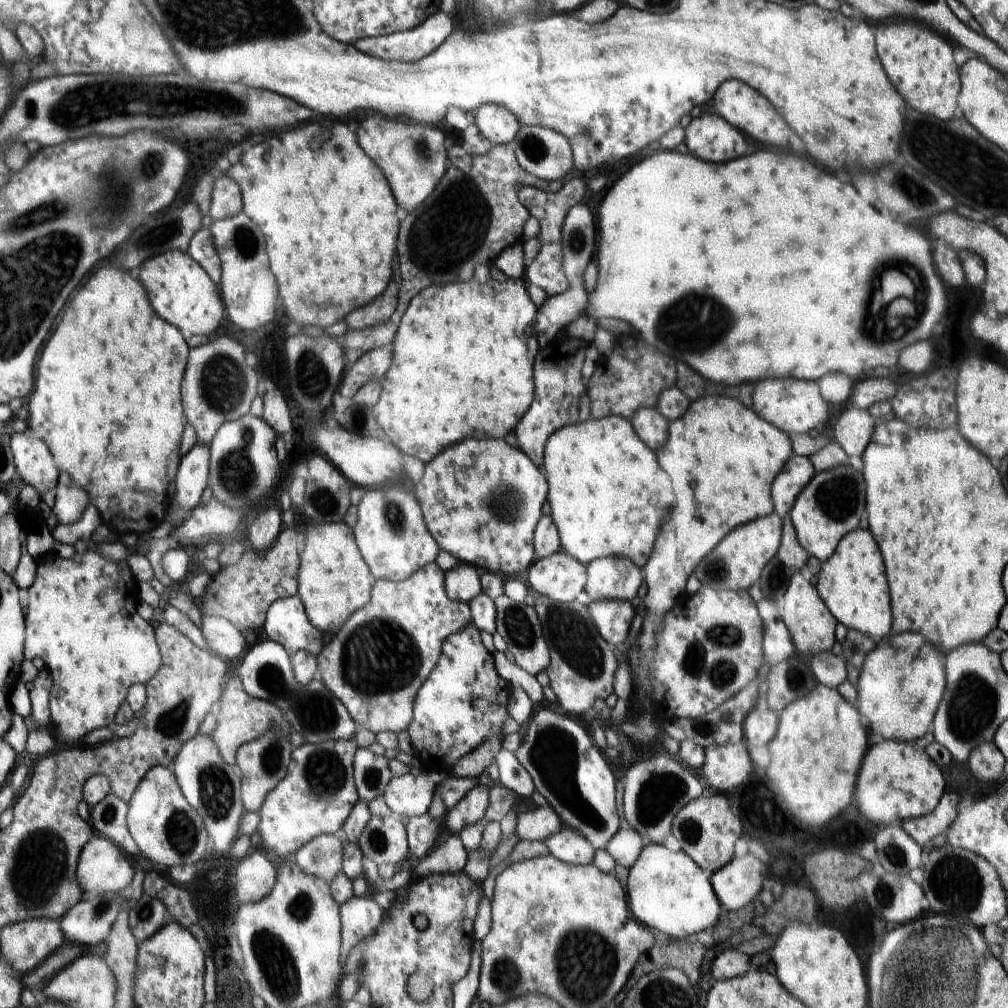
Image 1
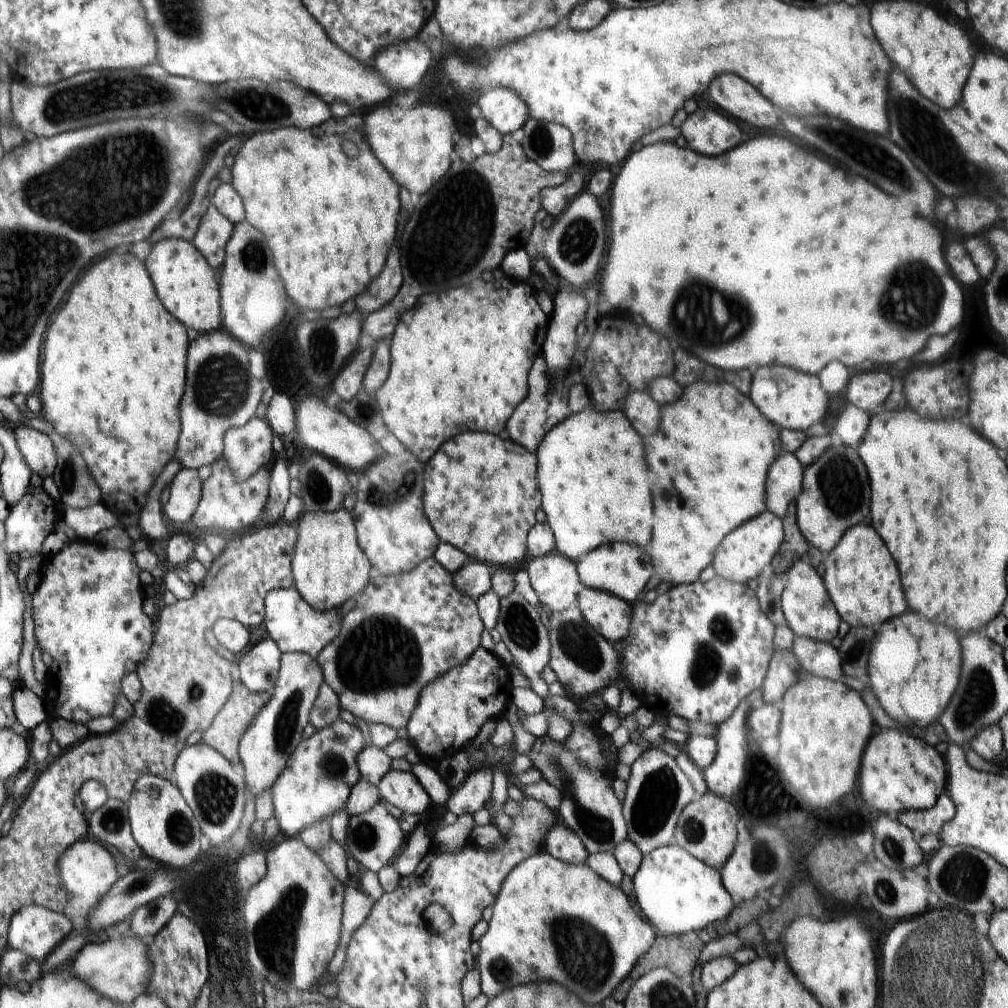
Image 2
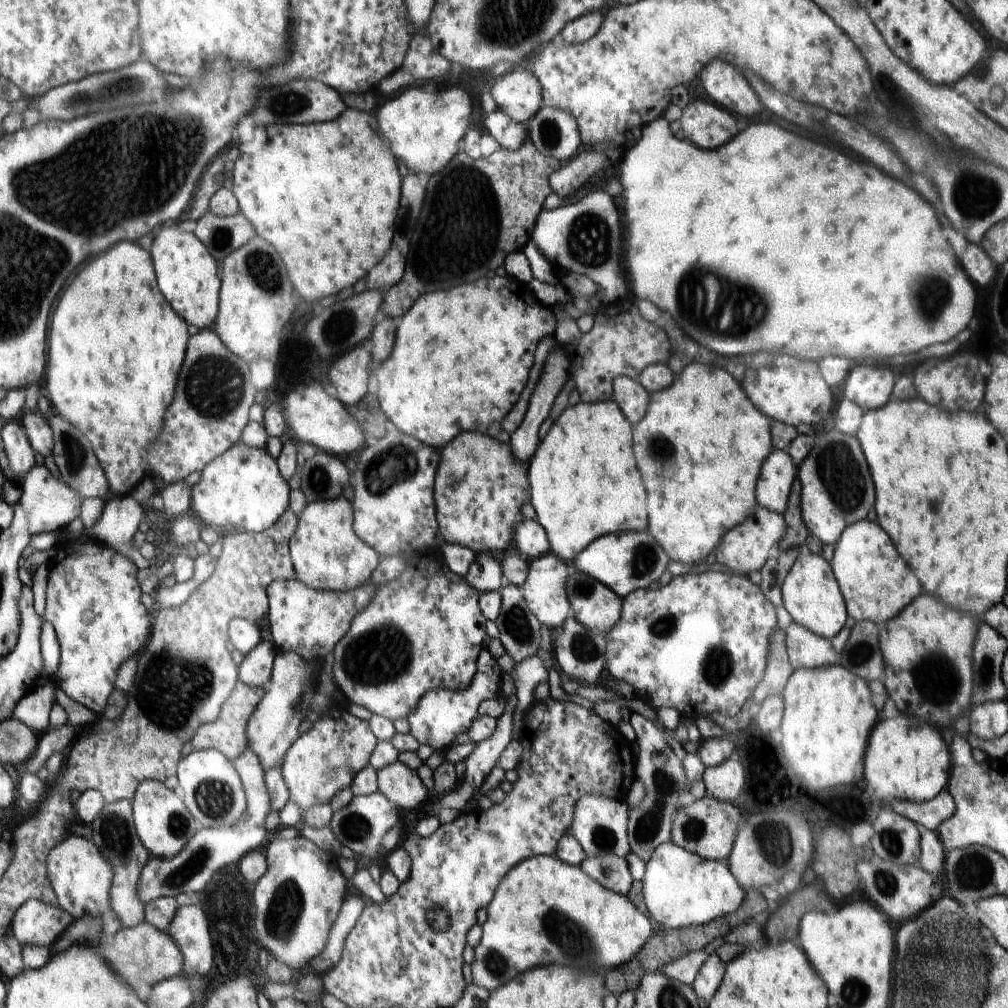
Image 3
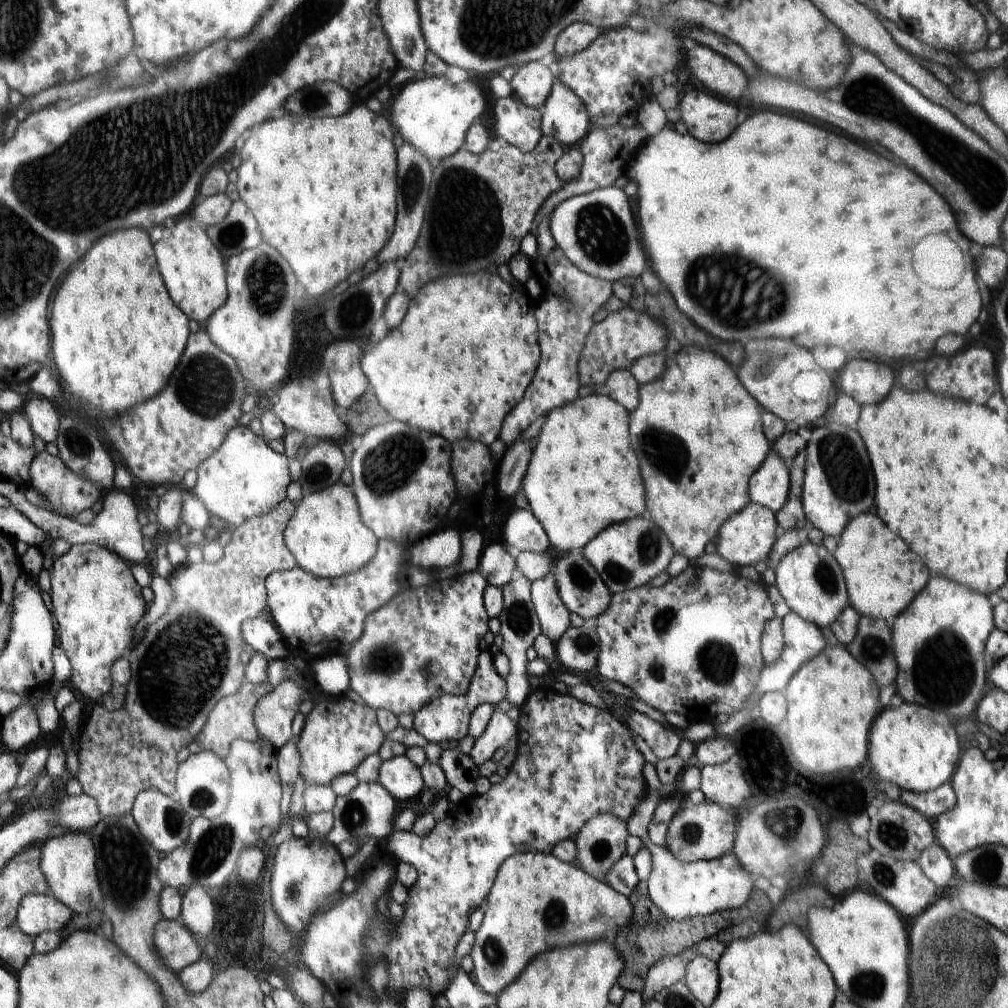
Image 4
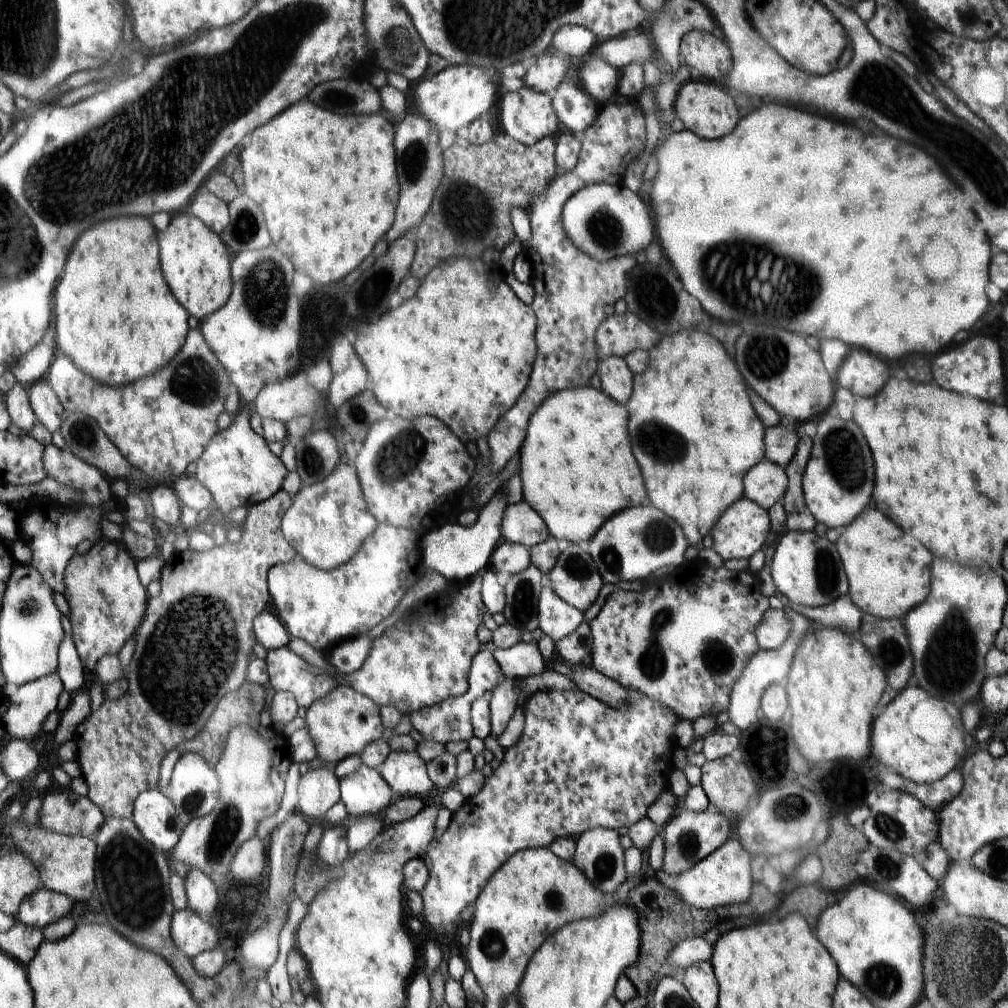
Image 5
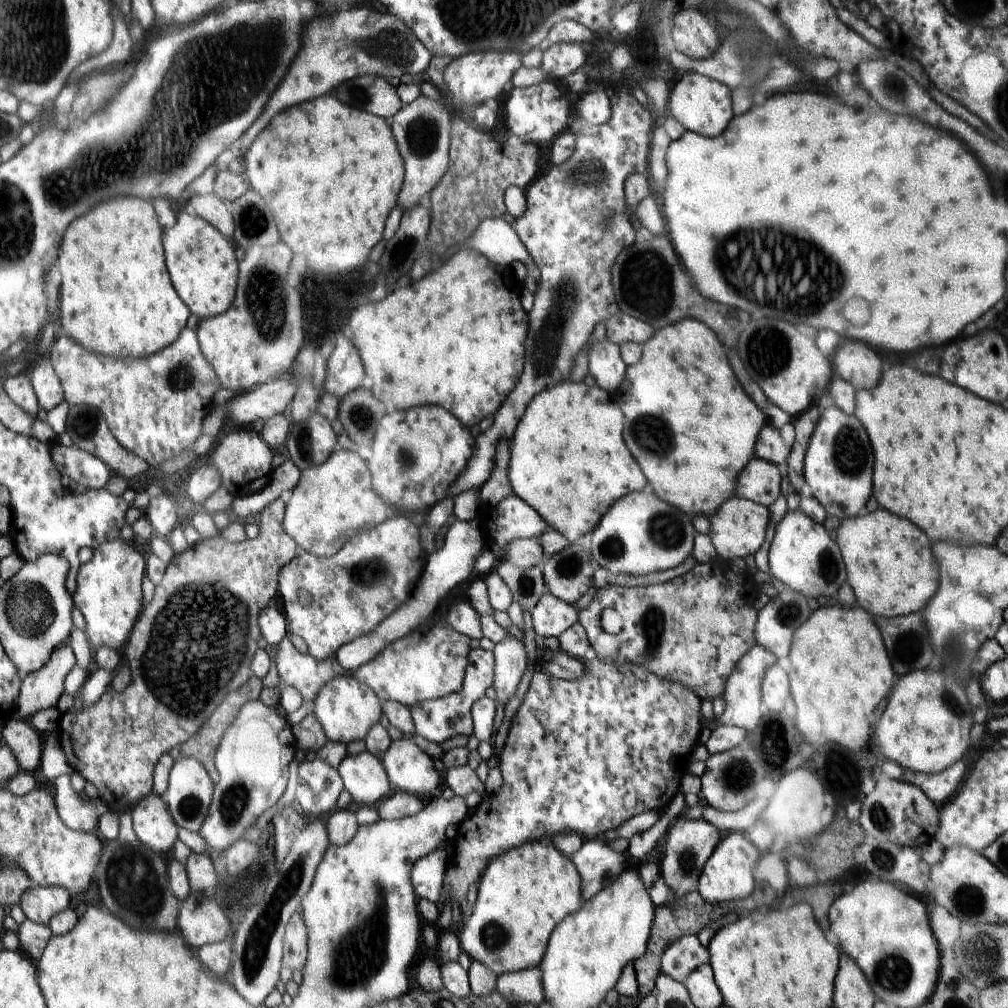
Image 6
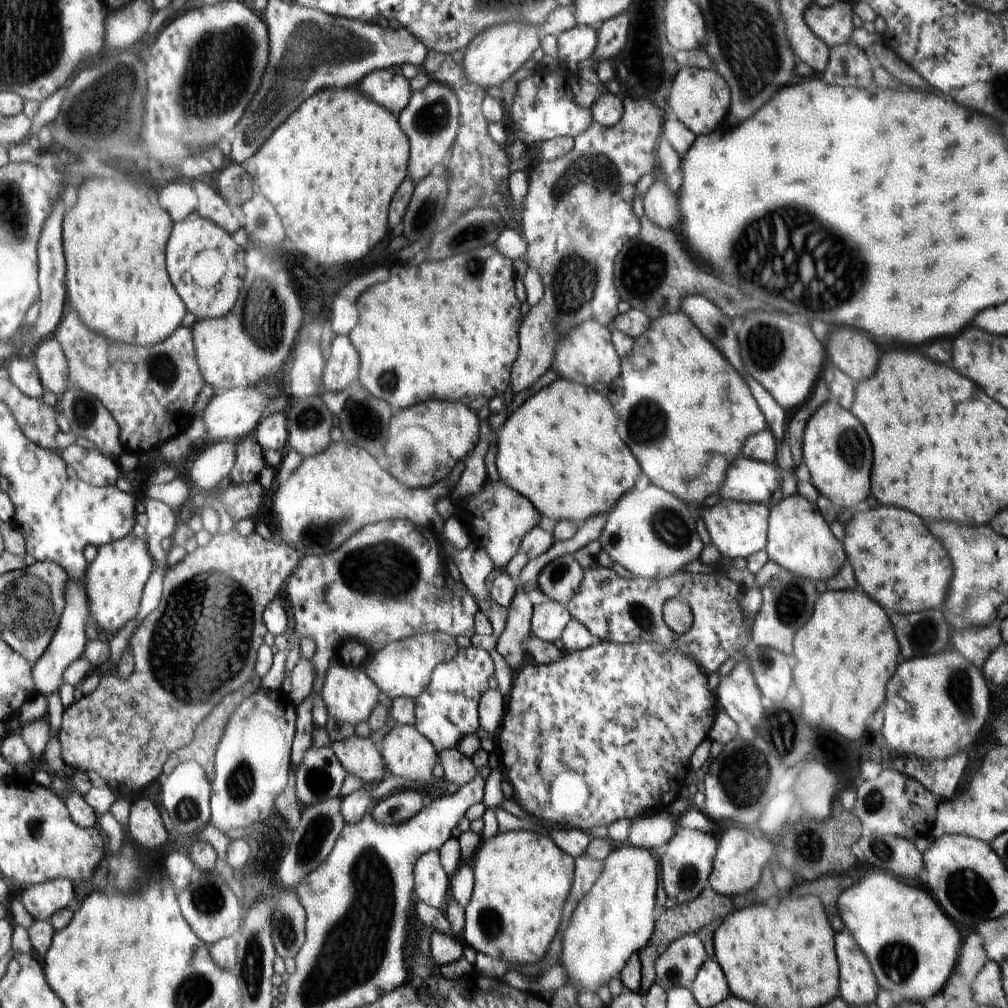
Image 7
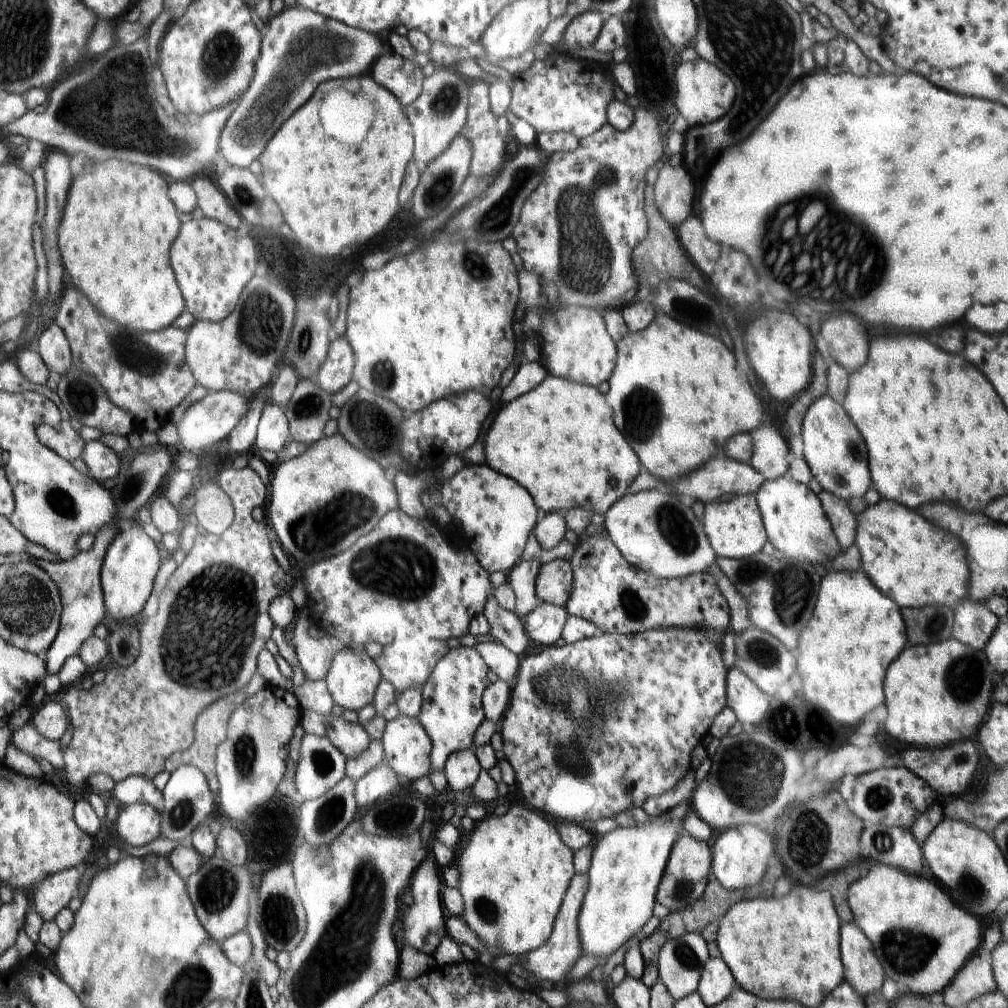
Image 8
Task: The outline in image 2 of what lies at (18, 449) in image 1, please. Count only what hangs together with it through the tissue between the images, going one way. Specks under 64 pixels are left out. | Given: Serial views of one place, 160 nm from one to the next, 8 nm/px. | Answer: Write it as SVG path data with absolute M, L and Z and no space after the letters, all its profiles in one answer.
M26 421L16 431L20 450L30 468L42 478L54 477L59 465L54 439L45 432L28 425Z

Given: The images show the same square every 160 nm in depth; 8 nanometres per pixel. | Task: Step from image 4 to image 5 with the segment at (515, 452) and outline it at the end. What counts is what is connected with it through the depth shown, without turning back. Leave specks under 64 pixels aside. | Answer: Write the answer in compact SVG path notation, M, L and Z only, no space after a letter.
M498 492L477 511L477 518L470 527L443 525L428 532L422 538L422 566L432 573L440 574L448 582L465 582L482 570L489 568L491 557L498 544L503 541L500 524L506 508L506 496Z

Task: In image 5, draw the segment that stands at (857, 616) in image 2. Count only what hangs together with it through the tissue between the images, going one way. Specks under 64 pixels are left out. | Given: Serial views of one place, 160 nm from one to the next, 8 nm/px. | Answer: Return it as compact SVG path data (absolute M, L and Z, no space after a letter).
M864 510L855 523L840 531L840 537L836 544L843 567L848 574L848 580L850 580L851 600L860 611L882 619L904 620L910 611L927 600L932 584L930 574L930 564L934 560L932 554L916 538L904 534L880 510Z

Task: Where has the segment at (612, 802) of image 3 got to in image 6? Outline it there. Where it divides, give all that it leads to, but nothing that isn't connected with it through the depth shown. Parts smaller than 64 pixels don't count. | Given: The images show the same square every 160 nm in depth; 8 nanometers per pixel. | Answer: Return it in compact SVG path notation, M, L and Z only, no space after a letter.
M603 838L590 841L585 840L584 846L570 859L576 864L576 869L580 873L583 900L595 898L629 866L629 858L620 854L620 852L614 852L611 848L608 848Z

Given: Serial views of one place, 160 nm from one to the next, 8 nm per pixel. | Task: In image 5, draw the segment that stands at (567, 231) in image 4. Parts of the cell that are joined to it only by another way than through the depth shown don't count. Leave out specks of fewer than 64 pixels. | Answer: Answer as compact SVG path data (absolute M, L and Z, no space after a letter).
M623 184L589 185L576 192L563 208L564 230L576 248L600 262L616 256L637 254L640 250L647 250L654 240L652 216L644 204L637 193L631 192Z

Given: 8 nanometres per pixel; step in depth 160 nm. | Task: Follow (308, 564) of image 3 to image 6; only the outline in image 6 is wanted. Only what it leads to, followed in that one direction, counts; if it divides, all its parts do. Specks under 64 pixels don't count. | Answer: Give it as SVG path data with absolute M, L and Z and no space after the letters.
M338 447L324 464L301 472L298 484L293 488L292 497L285 504L283 527L286 534L301 546L301 550L317 557L331 557L342 550L344 544L352 540L360 531L370 531L396 515L414 519L416 524L420 523L422 527L428 512L422 515L412 515L390 506L373 488L367 461L350 449Z

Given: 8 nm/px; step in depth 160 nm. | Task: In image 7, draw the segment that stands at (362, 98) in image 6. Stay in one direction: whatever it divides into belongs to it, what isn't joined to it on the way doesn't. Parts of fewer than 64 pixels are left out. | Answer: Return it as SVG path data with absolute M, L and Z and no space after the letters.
M393 68L373 71L360 82L360 92L395 116L399 116L411 101L409 80L395 74Z

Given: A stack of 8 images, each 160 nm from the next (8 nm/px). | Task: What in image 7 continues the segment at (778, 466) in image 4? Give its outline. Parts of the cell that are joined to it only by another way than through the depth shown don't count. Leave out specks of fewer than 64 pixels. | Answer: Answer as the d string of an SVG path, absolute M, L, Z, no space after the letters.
M740 455L728 468L721 499L768 504L778 486L778 466Z

